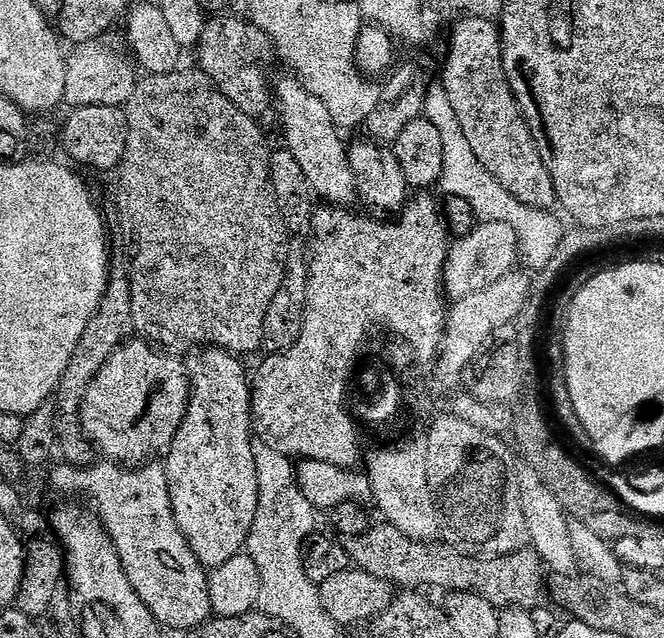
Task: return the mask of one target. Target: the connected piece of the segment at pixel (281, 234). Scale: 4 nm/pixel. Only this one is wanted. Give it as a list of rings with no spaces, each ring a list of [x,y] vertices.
[[[181,67],[172,73],[158,74],[157,76],[145,75],[143,79],[137,83],[134,94],[128,100],[126,111],[128,114],[128,146],[123,158],[123,165],[119,169],[120,188],[124,191],[124,208],[128,211],[128,220],[136,227],[136,253],[130,256],[130,275],[132,277],[132,305],[134,306],[134,318],[136,319],[136,327],[142,333],[143,339],[147,343],[155,346],[159,351],[165,354],[188,354],[193,350],[199,350],[205,346],[214,348],[225,348],[233,354],[245,354],[244,352],[261,351],[264,348],[264,331],[266,330],[266,316],[270,310],[270,306],[274,302],[274,298],[282,290],[284,285],[284,277],[288,271],[288,262],[290,253],[288,253],[288,224],[284,221],[284,212],[281,201],[276,198],[276,191],[272,189],[272,153],[273,149],[268,148],[268,140],[264,137],[264,132],[259,128],[257,121],[253,117],[247,116],[242,110],[238,110],[238,106],[234,106],[234,102],[230,102],[230,98],[226,98],[226,94],[222,94],[214,86],[214,82],[205,74],[205,72],[197,70],[195,67]]]

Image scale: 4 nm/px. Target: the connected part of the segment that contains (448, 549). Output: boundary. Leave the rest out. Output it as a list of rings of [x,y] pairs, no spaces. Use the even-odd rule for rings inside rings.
[[[387,522],[377,523],[361,536],[343,541],[353,565],[367,572],[373,581],[399,586],[404,590],[441,588],[444,594],[473,592],[489,600],[497,610],[531,610],[544,600],[544,559],[531,546],[519,548],[514,554],[485,558],[462,554],[447,542],[416,541]]]

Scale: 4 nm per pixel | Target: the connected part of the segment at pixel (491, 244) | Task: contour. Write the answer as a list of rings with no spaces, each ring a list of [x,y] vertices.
[[[480,222],[475,226],[477,228],[469,236],[462,237],[457,244],[455,241],[448,252],[447,266],[444,267],[444,288],[453,301],[470,298],[470,294],[478,294],[478,290],[494,286],[494,282],[509,276],[521,259],[518,234],[514,234],[506,222]]]

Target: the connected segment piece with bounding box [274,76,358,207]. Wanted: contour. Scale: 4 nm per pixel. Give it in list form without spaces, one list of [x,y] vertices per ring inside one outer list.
[[[297,77],[282,79],[274,86],[274,96],[278,110],[282,112],[287,151],[294,154],[298,164],[306,173],[313,193],[325,203],[349,207],[358,198],[357,180],[350,166],[347,143],[344,144],[341,131],[336,128],[330,110],[321,99],[305,87]]]

